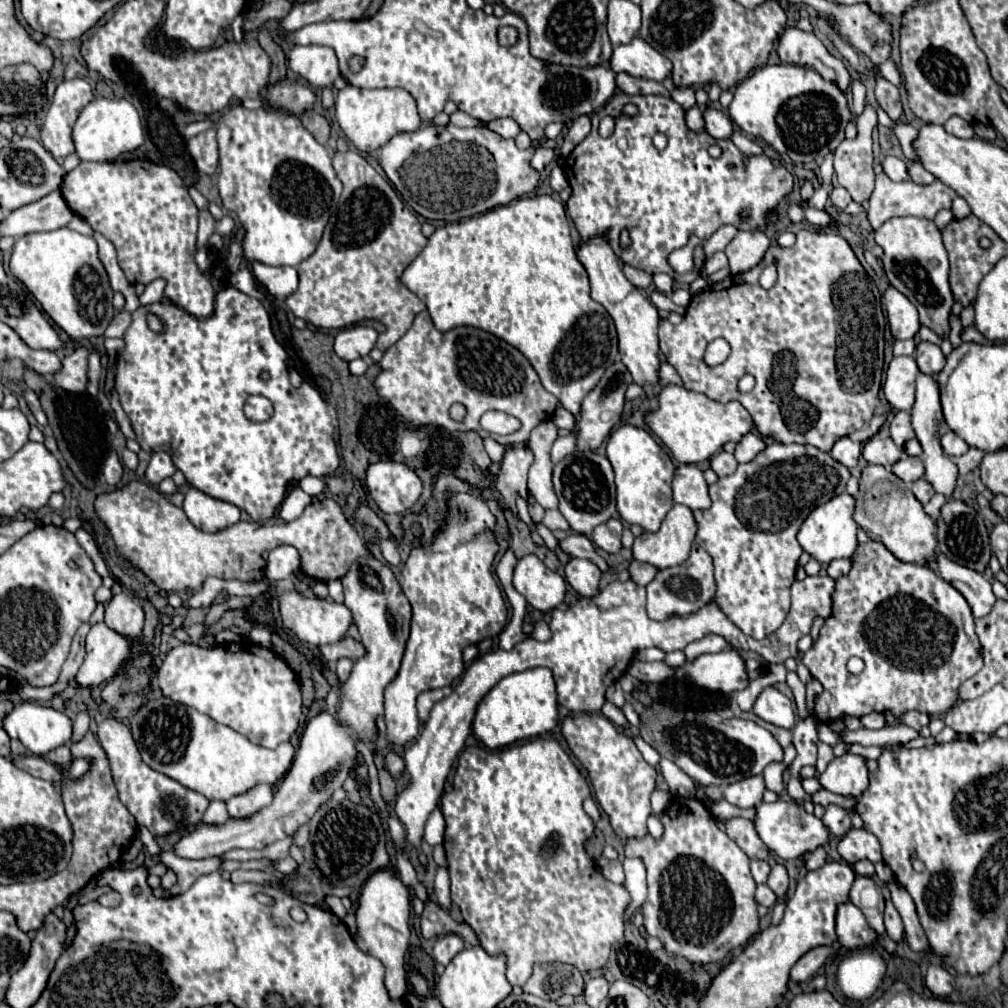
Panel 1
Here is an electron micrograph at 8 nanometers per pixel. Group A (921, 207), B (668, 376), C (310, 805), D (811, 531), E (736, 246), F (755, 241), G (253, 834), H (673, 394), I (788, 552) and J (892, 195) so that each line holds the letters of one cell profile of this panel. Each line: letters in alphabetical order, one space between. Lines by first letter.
A J
B
C G
D
E F
H
I

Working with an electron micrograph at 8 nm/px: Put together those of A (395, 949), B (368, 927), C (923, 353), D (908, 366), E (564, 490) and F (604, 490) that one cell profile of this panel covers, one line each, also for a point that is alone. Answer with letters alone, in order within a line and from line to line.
A B
C
D
E F

